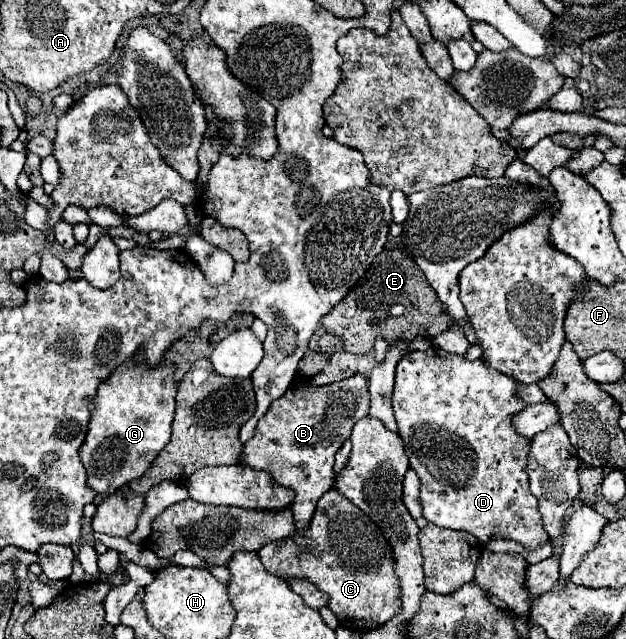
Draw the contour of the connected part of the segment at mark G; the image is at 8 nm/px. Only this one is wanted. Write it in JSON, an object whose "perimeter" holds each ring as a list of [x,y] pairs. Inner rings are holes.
{"perimeter":[[[126,364],[126,368],[118,368],[118,372],[110,376],[110,384],[102,384],[102,388],[98,388],[94,420],[90,420],[90,432],[86,436],[86,444],[82,446],[82,464],[86,464],[90,488],[94,488],[98,494],[106,494],[140,478],[150,468],[158,452],[170,442],[170,426],[176,406],[174,396],[174,368],[154,368],[154,372],[142,372],[138,364]]]}

